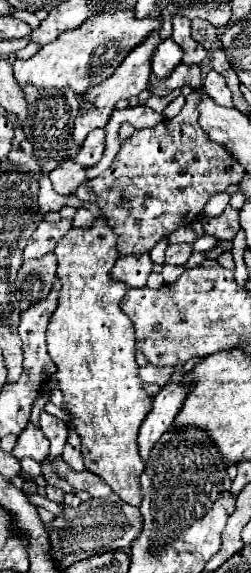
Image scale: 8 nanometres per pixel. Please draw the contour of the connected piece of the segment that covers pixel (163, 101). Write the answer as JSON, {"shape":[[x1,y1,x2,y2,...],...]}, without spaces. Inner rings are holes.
{"shape":[[174,90,174,92,172,92,170,96,166,96,166,98,150,96,150,100,146,102,146,106,148,106,148,108,152,108,152,110,156,110,156,112,162,112,162,110,164,110,164,108,166,108,166,106,168,106,168,104,178,96,178,94,180,94,180,92,178,92,178,90]]}

